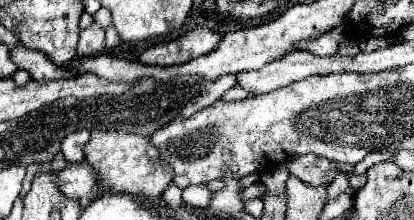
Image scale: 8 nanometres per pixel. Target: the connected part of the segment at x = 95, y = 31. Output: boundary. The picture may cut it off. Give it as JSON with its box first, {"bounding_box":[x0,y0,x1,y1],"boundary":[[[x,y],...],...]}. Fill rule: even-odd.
{"bounding_box":[77,23,105,57],"boundary":[[[93,23],[89,29],[81,33],[77,53],[85,57],[85,55],[97,55],[103,49],[105,49],[105,29],[99,23]]]}

